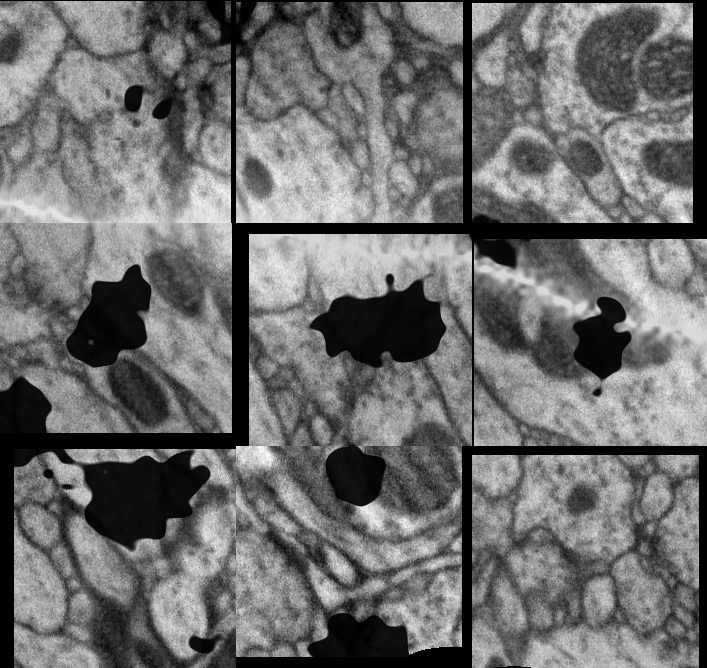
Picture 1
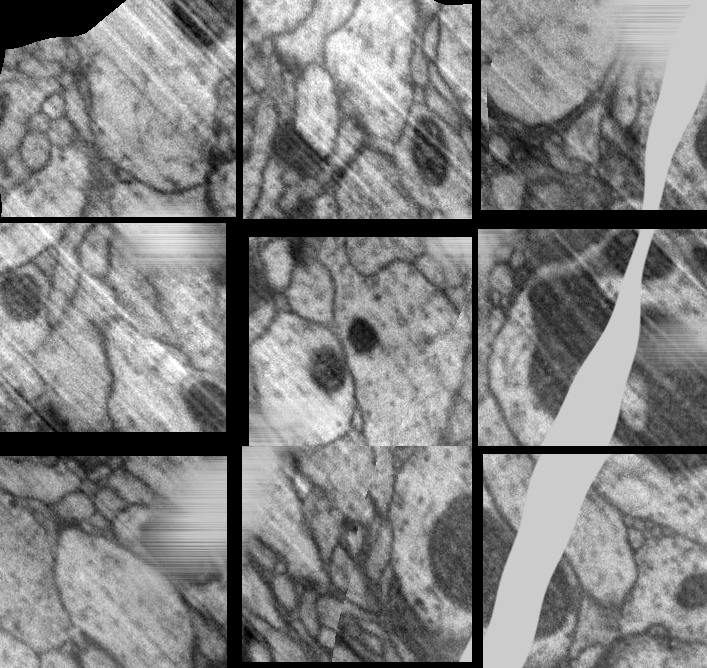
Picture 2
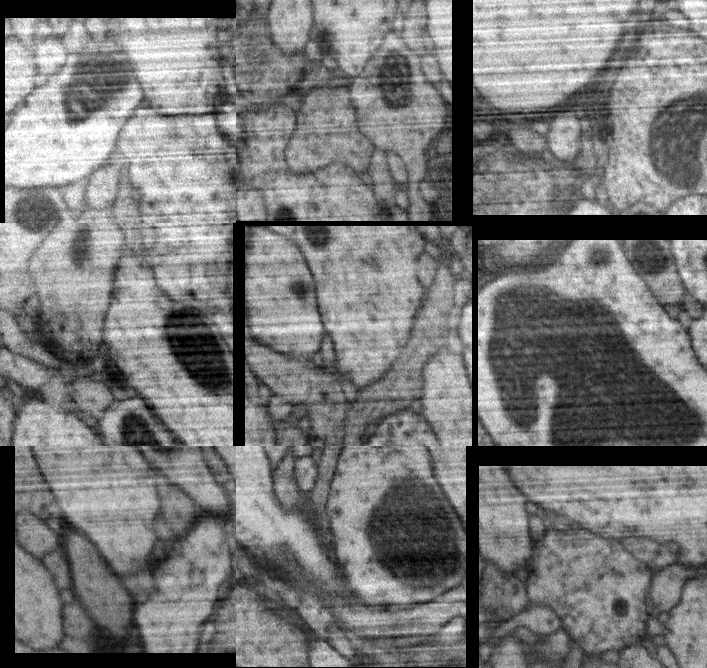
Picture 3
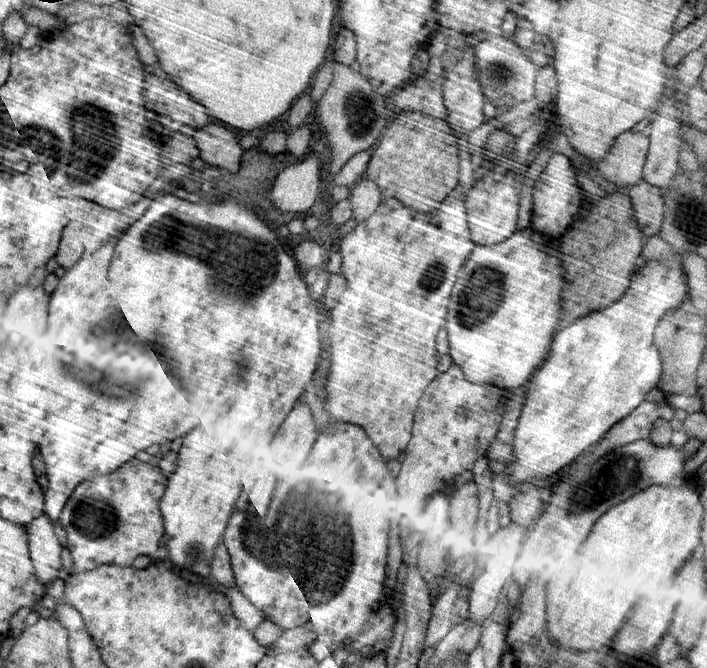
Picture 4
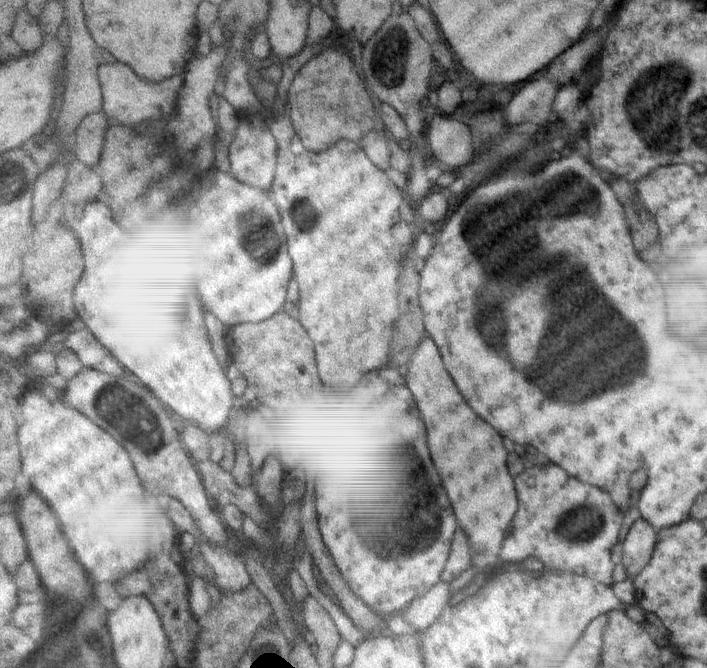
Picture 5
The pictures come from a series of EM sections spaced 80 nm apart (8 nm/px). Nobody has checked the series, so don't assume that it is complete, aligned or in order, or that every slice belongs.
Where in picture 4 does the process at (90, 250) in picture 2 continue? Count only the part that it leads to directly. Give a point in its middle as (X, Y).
(645, 202)

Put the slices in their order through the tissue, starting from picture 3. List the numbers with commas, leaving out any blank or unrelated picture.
3, 1, 2, 5, 4

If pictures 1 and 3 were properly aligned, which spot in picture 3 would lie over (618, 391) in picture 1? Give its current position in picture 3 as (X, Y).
(631, 476)

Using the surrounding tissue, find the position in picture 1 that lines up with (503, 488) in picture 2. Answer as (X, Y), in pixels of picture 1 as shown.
(460, 404)

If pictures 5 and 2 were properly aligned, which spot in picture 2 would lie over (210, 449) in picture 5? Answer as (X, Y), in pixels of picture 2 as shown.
(279, 558)

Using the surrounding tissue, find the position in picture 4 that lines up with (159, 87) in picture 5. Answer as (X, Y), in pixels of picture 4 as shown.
(589, 154)

